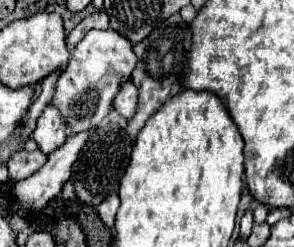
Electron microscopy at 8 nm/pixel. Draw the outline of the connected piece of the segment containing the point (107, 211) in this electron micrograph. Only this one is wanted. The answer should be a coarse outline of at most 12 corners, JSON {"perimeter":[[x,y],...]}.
{"perimeter":[[115,194],[97,208],[107,228],[115,226],[119,198]]}

